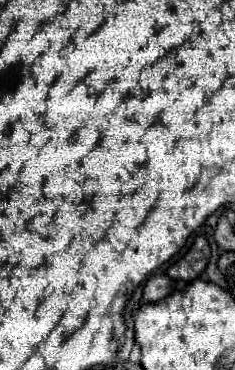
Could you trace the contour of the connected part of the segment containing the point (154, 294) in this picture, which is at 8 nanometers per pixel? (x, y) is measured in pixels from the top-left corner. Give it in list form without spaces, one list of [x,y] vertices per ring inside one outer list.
[[[165,273],[151,275],[145,283],[145,289],[143,289],[143,301],[155,303],[155,301],[167,297],[173,289],[175,289],[175,281],[169,275],[165,275]]]

